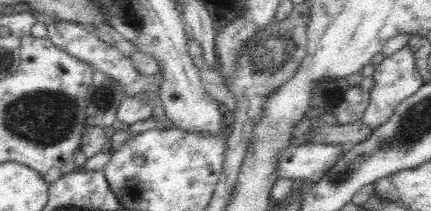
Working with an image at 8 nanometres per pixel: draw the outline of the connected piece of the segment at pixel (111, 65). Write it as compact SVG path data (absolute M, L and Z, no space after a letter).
M48 19L48 23L44 23L47 29L47 34L52 43L58 48L63 49L68 55L81 59L89 63L93 68L99 69L105 73L109 80L117 80L122 86L125 95L138 95L138 93L146 93L146 91L155 91L158 93L160 89L161 77L157 75L140 74L132 60L124 56L114 45L110 45L103 40L100 40L94 32L82 24L70 21Z

